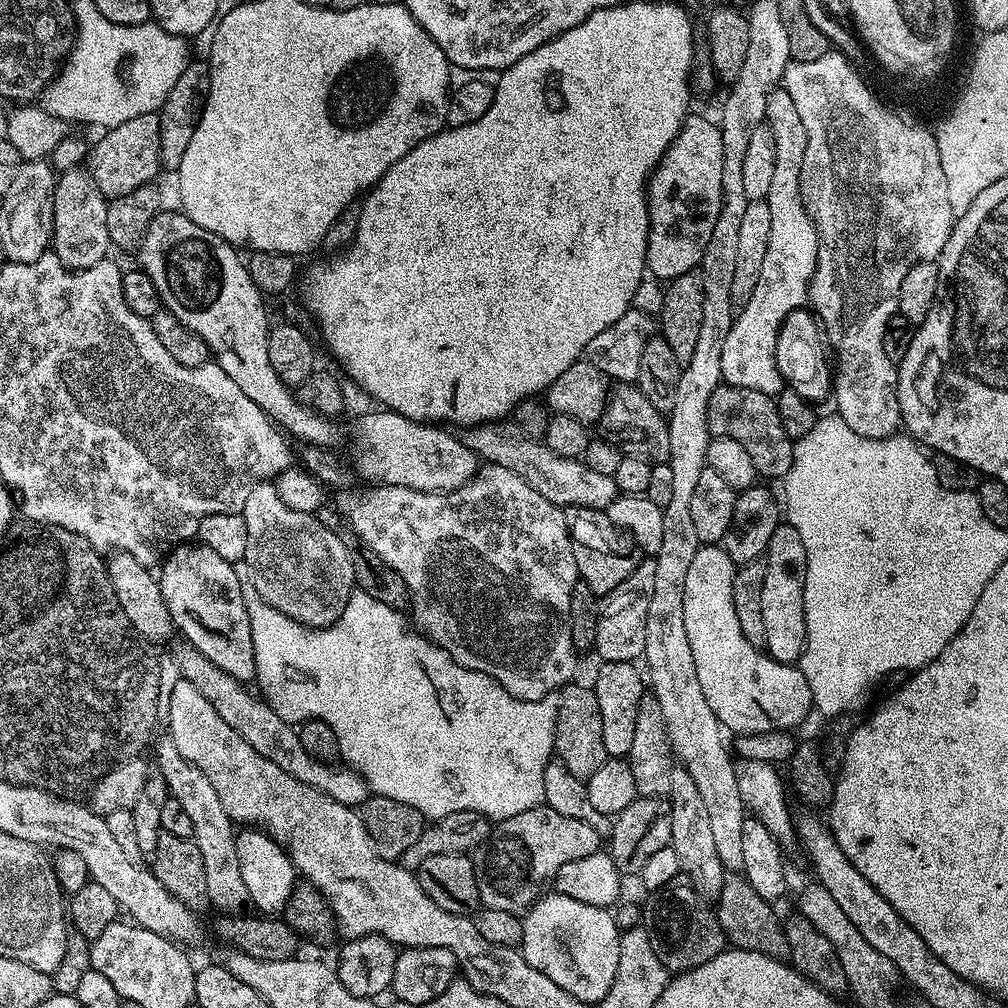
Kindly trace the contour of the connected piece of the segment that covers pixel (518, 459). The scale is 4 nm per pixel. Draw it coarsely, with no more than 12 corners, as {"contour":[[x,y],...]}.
{"contour":[[511,419],[465,428],[481,461],[562,509],[606,510],[615,476],[554,454]]}

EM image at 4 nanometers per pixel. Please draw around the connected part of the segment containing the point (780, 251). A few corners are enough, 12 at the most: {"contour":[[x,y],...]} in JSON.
{"contour":[[783,86],[770,243],[722,342],[722,380],[775,397],[786,316],[809,303],[820,243],[802,202],[802,126]]}

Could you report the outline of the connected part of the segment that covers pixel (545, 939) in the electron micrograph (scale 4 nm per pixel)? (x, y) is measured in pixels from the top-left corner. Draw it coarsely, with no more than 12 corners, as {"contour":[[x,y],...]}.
{"contour":[[541,895],[523,913],[530,966],[591,1006],[618,974],[606,908]]}

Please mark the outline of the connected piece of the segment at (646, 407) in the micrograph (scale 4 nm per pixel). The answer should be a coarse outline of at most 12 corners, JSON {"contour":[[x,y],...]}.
{"contour":[[617,383],[599,435],[650,465],[670,458],[665,413]]}

